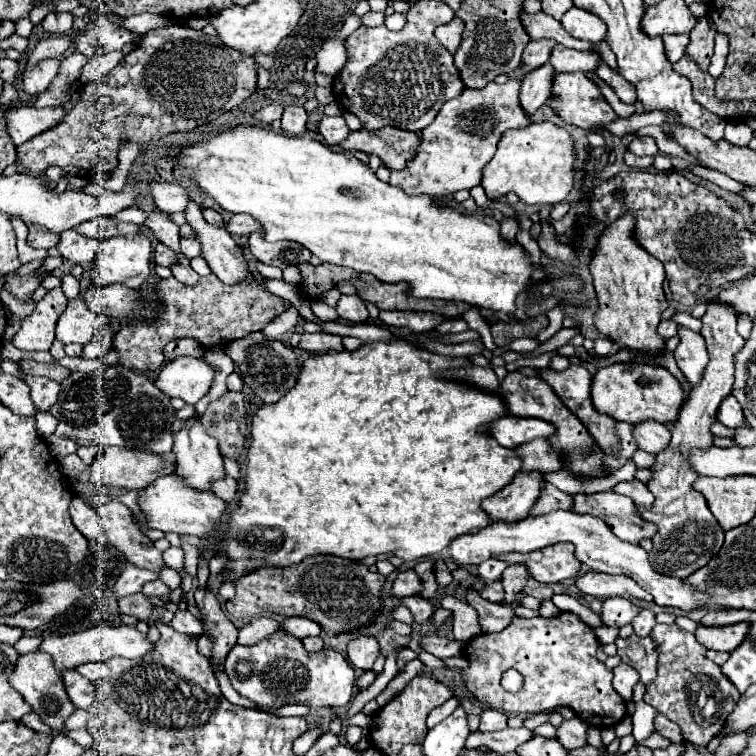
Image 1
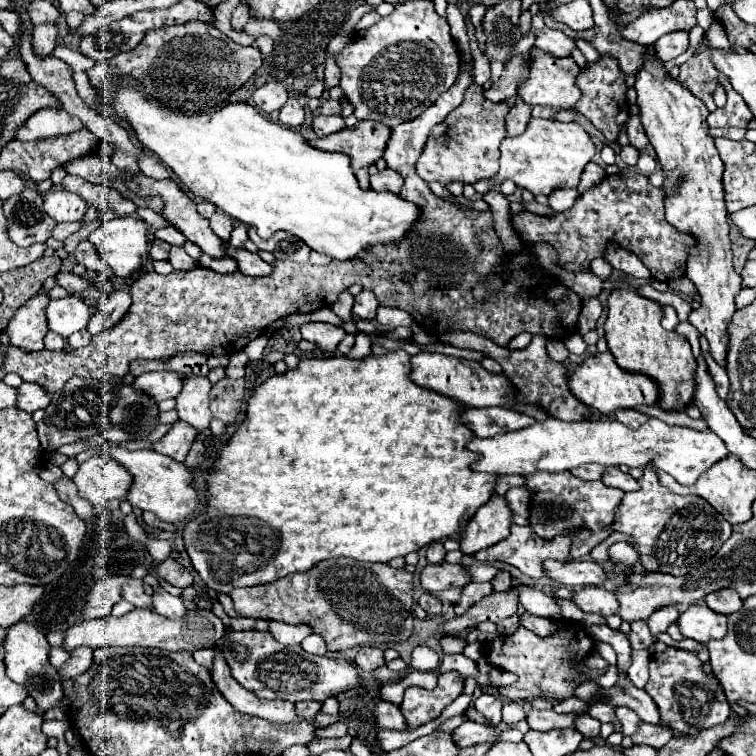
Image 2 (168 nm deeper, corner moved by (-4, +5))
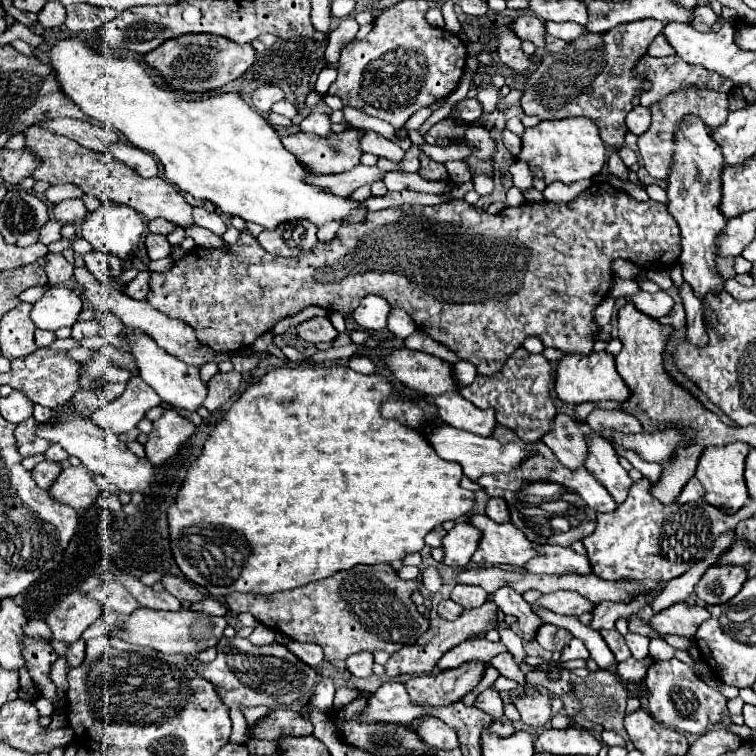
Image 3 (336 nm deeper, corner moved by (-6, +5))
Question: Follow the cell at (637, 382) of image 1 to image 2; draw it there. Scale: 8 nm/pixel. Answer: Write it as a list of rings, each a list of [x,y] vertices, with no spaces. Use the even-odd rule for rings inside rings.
[[[598,353],[598,355],[590,355],[586,357],[568,377],[568,387],[572,391],[572,395],[588,405],[590,409],[600,411],[602,415],[610,415],[618,409],[630,409],[636,405],[654,405],[658,401],[658,387],[652,379],[644,377],[644,375],[636,375],[636,373],[626,373],[622,371],[612,353]]]

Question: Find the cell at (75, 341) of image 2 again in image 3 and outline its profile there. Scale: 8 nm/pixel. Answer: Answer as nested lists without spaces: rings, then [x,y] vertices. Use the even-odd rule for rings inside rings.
[[[96,319],[92,321],[78,321],[72,325],[72,337],[74,339],[84,339],[84,337],[94,337],[100,335],[100,323]]]

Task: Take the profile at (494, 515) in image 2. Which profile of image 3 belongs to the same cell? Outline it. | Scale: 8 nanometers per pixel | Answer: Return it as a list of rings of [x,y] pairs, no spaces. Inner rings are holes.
[[[458,521],[444,537],[442,547],[446,551],[444,563],[446,565],[458,565],[458,567],[466,567],[474,555],[474,551],[478,549],[482,535],[478,529],[474,529],[472,523],[468,521]]]

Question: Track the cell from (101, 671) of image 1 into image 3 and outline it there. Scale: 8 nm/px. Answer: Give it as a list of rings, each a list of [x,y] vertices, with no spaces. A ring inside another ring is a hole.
[[[82,639],[72,643],[70,649],[68,649],[68,655],[66,655],[68,657],[68,665],[70,667],[80,667],[82,661],[84,661],[84,651],[86,651],[86,643]]]

